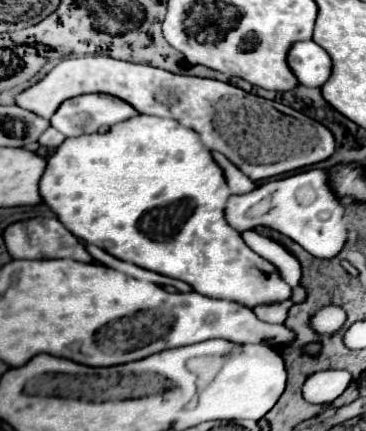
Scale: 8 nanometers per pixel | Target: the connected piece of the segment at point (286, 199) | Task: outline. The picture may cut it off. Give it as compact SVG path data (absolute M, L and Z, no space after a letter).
M308 169L284 179L256 187L246 195L232 195L226 205L226 221L238 233L268 227L298 243L316 259L334 259L348 241L348 219L344 201L334 193L326 169Z

